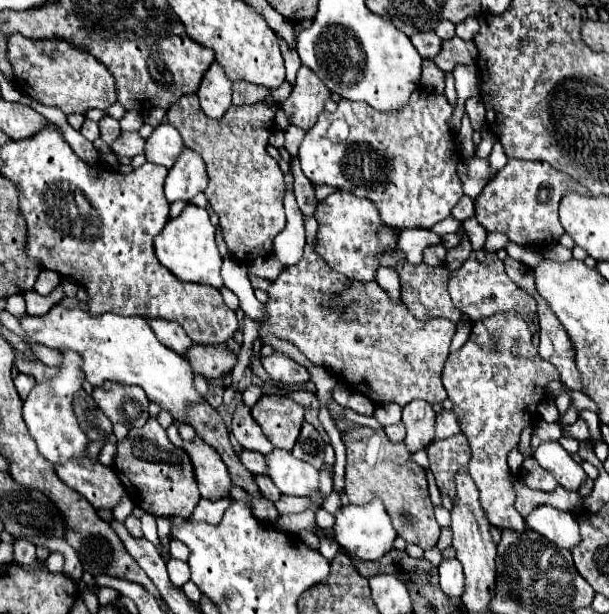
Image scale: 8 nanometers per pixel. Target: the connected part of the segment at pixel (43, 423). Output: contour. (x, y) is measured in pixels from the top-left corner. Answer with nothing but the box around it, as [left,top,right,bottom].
[22,350,90,465]

